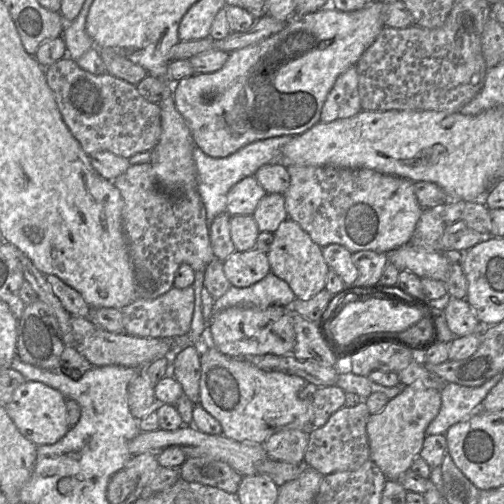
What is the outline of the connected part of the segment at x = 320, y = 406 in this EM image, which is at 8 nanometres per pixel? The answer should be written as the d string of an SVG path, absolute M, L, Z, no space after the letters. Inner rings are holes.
M337 385L317 388L312 395L313 428L324 426L345 405L346 392Z

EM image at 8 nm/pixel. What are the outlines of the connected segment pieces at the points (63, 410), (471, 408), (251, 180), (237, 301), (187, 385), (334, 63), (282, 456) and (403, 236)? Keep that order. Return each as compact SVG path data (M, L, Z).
M27 380L13 392L5 410L19 432L35 445L49 445L61 440L70 429L66 397L58 390L38 381Z
M497 374L478 387L446 383L440 390L441 407L426 429L426 436L445 434L454 424L467 419L481 408L489 391L501 380Z
M248 176L236 183L227 195L227 213L252 215L259 202L267 194L255 176Z
M270 271L262 280L249 287L231 285L224 295L215 299L213 315L231 307L291 307L295 299L296 296L288 283Z
M200 344L196 345L187 345L175 355L173 376L181 384L187 397L194 404L200 404Z
M367 1L363 8L350 12L339 11L328 5L316 12L297 16L288 21L285 28L280 32L253 45L229 53L227 62L220 70L213 73L194 74L172 84L172 96L175 107L188 124L194 145L210 157L224 158L255 141L284 135L298 136L320 122L323 105L336 79L348 68L356 65L363 52L374 42L385 26L383 21L385 11L386 1Z
M294 429L273 434L264 443L268 457L279 462L302 464L309 443L309 433Z
M288 165L290 184L285 191L288 218L297 222L321 248L340 244L352 253L371 250L391 253L409 243L423 208L411 180L367 168L332 165Z

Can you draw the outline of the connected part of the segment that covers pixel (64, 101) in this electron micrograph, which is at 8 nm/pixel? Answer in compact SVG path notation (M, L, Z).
M69 57L46 67L45 76L64 123L87 155L108 151L128 159L157 145L162 132L160 106L146 100L136 86L108 73L91 74Z

